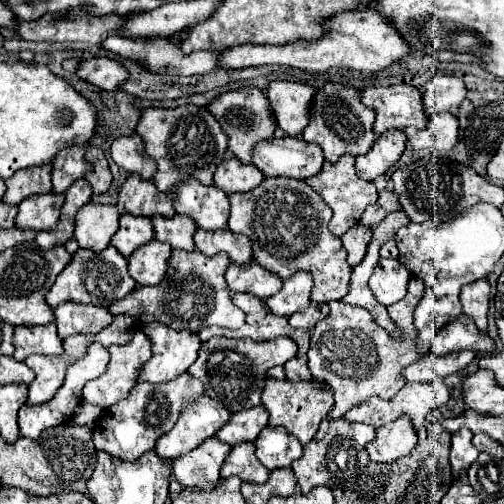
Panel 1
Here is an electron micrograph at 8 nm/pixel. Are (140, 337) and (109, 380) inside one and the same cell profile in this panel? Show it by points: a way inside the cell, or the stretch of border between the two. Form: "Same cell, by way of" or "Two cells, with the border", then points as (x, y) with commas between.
Same cell, by way of (125, 373)

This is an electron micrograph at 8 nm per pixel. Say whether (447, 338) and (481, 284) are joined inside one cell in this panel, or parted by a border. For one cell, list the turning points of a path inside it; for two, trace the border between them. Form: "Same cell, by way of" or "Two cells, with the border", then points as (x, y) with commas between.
Two cells, with the border (463, 314), (466, 314), (468, 317), (471, 317), (474, 320), (474, 323), (476, 323), (476, 327), (478, 327), (480, 331), (487, 332)

